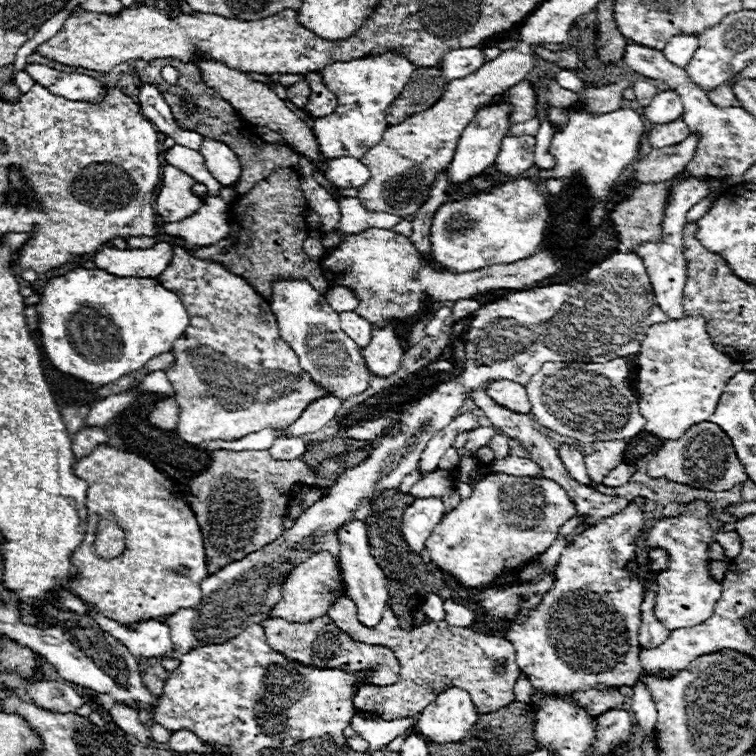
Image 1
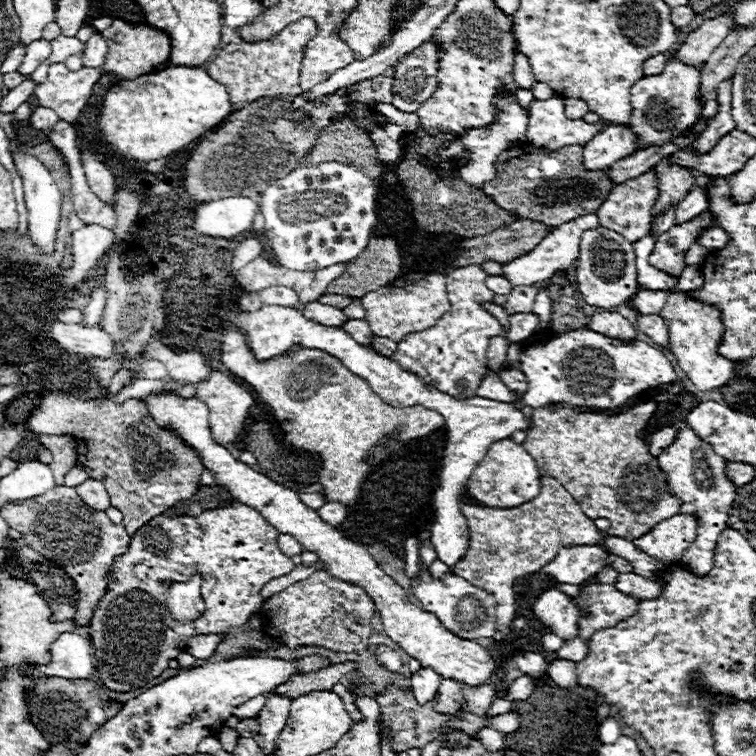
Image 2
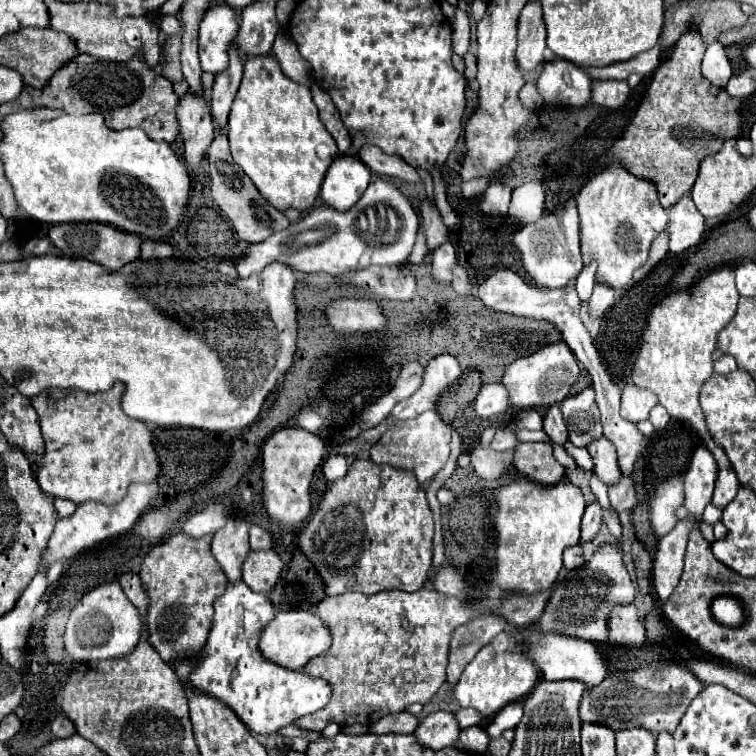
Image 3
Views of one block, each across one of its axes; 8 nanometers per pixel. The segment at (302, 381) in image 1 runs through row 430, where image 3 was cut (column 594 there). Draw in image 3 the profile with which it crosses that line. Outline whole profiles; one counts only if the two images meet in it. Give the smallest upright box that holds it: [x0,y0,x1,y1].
[576,156,668,288]

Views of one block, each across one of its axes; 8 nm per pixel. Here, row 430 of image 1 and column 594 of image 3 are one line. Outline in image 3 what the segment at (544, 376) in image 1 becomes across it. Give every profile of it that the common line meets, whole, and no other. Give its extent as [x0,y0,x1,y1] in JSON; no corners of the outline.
[536,544,634,642]

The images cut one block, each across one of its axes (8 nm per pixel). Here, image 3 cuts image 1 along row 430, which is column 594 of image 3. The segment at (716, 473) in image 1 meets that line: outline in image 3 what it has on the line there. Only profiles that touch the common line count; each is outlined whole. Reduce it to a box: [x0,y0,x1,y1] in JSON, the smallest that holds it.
[580,662,704,736]

